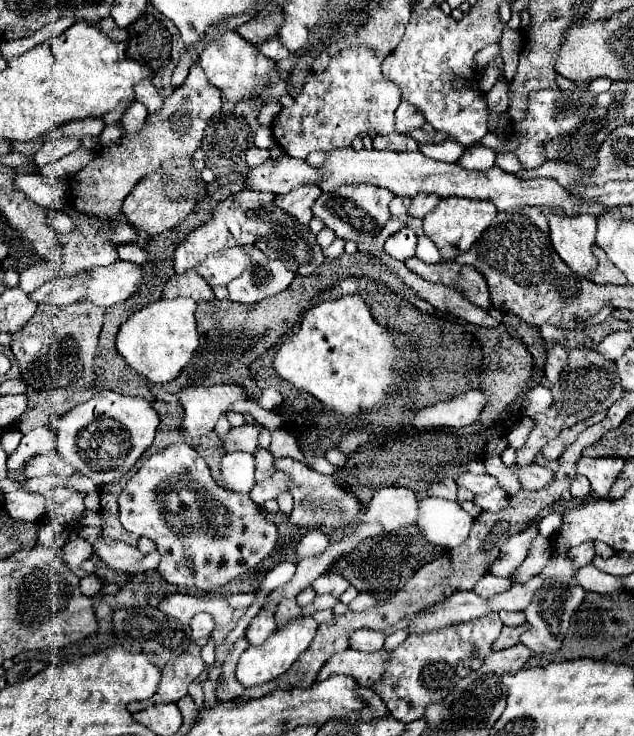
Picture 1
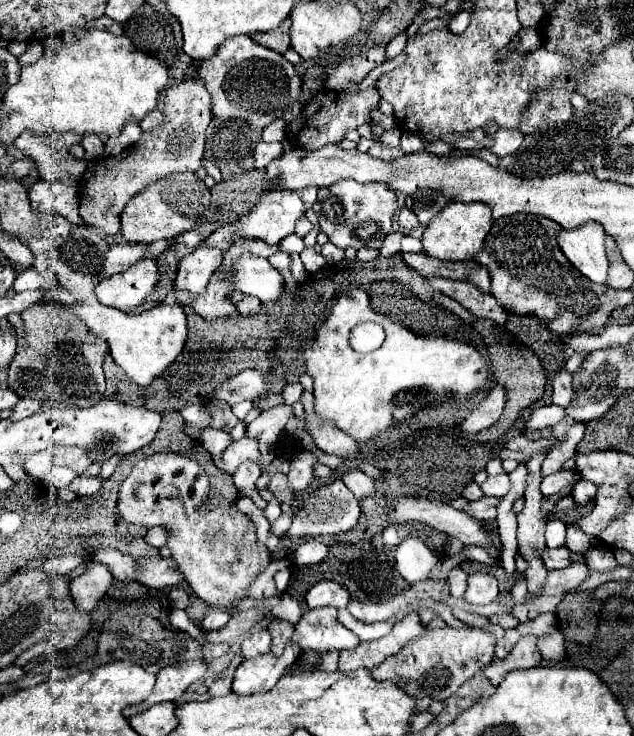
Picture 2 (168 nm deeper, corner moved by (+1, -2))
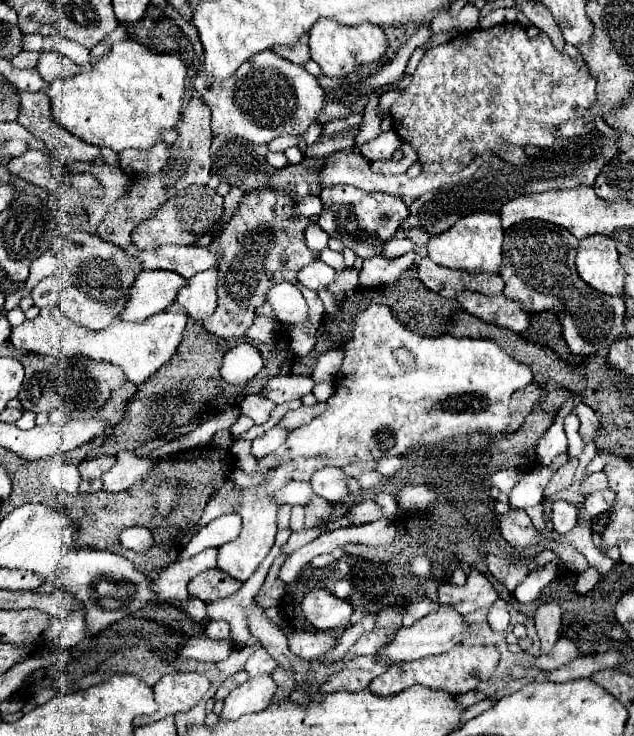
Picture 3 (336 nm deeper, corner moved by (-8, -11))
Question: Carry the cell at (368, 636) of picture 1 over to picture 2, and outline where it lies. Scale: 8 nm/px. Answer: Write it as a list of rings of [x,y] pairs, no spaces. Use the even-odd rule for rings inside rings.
[[[336,607],[308,611],[294,625],[292,643],[302,651],[344,651],[354,649],[360,639],[338,621]]]

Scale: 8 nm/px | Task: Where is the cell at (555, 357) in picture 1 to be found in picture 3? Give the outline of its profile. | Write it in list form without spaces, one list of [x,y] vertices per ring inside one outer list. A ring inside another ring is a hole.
[[[581,402],[581,404],[577,404],[577,406],[573,408],[573,412],[575,412],[575,416],[581,420],[579,434],[581,434],[583,438],[593,438],[595,432],[599,430],[599,424],[601,424],[599,418],[595,416],[593,408],[589,408],[589,406],[585,406],[585,404]]]

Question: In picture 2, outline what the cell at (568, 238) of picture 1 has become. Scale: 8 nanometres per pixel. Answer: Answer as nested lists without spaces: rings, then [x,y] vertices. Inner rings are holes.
[[[586,223],[572,231],[560,231],[558,245],[568,261],[590,281],[606,283],[608,257],[604,249],[604,229],[598,223]]]

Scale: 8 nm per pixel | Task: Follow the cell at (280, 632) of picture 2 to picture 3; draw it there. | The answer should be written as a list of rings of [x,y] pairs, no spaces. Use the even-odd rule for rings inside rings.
[[[275,668],[275,672],[271,674],[273,680],[277,682],[277,694],[275,694],[275,700],[285,700],[285,696],[291,694],[291,690],[295,688],[293,684],[293,672],[289,672],[287,668]]]

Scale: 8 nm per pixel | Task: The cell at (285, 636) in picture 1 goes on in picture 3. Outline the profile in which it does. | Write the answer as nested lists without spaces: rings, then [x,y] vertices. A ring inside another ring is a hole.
[[[271,676],[249,678],[245,684],[237,686],[225,698],[225,708],[221,718],[235,720],[249,712],[261,712],[271,704],[275,692],[277,692],[277,684],[273,682]]]

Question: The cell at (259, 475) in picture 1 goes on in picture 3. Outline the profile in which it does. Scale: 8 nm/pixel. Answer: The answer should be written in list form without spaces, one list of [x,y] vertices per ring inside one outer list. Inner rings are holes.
[[[313,496],[309,504],[305,504],[305,526],[307,528],[325,528],[331,520],[335,508],[327,500]]]

